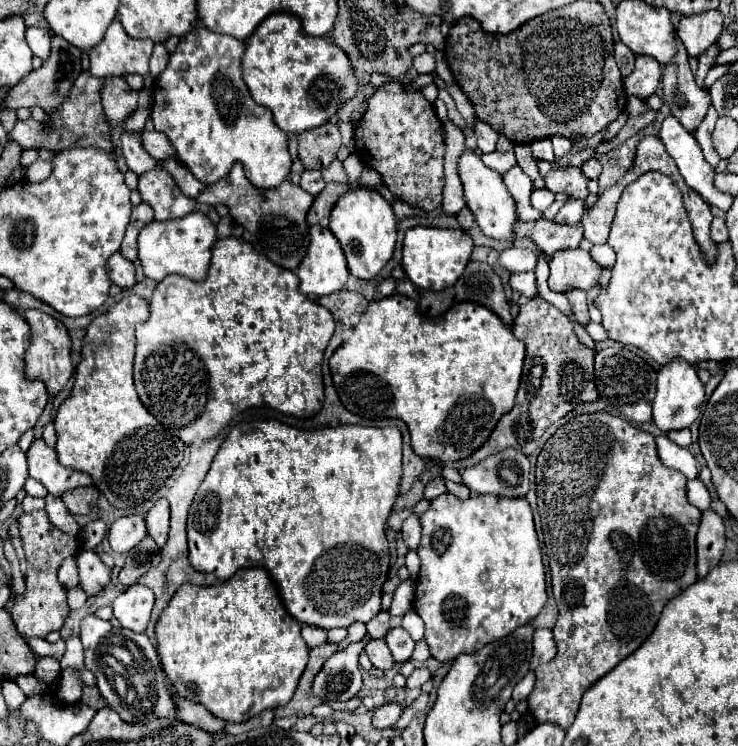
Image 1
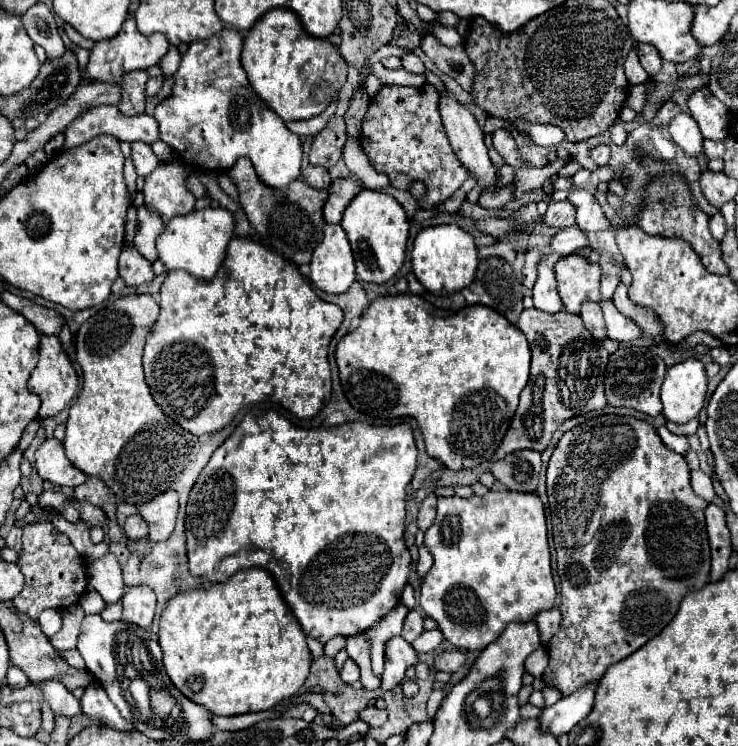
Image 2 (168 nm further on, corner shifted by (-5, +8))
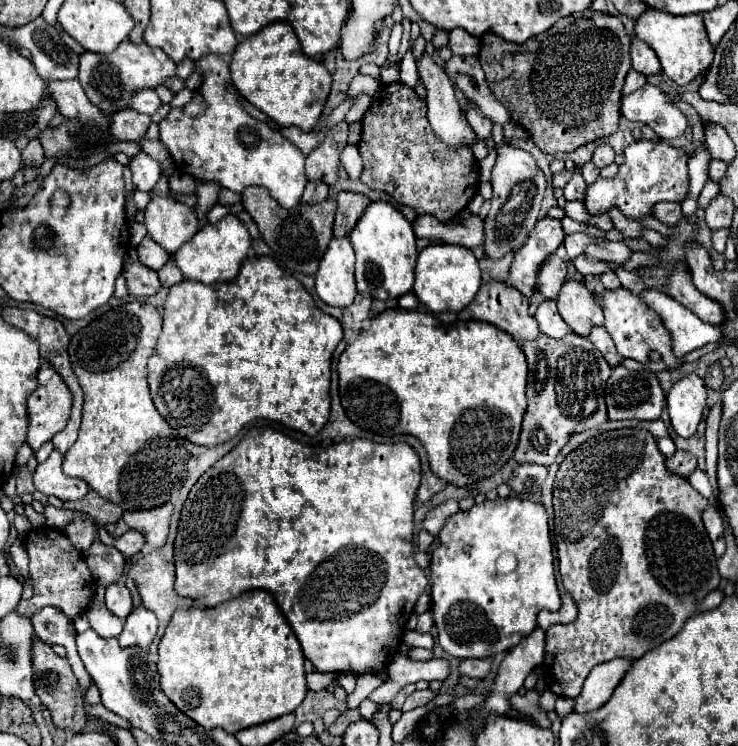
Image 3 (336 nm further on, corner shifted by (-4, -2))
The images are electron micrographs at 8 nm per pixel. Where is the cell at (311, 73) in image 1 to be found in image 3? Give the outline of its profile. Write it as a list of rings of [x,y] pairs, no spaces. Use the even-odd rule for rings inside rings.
[[[286,22],[268,24],[242,40],[230,62],[230,78],[238,92],[266,116],[280,126],[296,126],[304,132],[314,130],[332,84],[326,66],[302,52],[296,32]]]

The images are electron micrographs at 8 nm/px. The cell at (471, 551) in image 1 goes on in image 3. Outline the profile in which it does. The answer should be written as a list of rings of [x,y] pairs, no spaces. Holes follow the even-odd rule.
[[[522,498],[486,500],[484,504],[476,504],[468,512],[454,514],[448,520],[448,524],[442,528],[438,538],[440,538],[440,546],[432,552],[432,564],[430,564],[430,582],[432,582],[432,608],[430,610],[434,614],[434,622],[438,628],[438,642],[448,654],[456,658],[488,658],[488,656],[506,652],[514,648],[524,636],[528,636],[536,628],[536,616],[540,610],[556,612],[560,608],[560,592],[558,592],[556,576],[554,576],[554,554],[552,554],[552,540],[550,540],[550,528],[548,528],[548,514],[542,504],[532,502],[532,500],[522,500]]]

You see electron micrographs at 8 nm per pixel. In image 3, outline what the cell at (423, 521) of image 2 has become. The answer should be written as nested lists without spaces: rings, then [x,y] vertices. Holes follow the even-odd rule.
[[[448,500],[448,502],[444,502],[444,504],[432,508],[432,510],[426,514],[422,526],[424,526],[430,534],[438,536],[440,528],[444,528],[444,524],[448,522],[450,516],[454,516],[454,512],[460,512],[460,506],[458,506],[456,500]]]

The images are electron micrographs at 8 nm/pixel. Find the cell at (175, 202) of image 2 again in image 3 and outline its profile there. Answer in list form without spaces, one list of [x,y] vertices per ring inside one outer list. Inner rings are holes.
[[[162,176],[154,188],[154,196],[146,208],[148,234],[172,256],[186,240],[198,232],[194,210],[169,195],[169,179]]]

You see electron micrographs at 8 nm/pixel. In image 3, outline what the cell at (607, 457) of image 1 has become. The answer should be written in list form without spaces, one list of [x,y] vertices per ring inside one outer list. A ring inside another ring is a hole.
[[[624,428],[624,430],[602,432],[594,438],[590,438],[588,442],[584,442],[580,448],[576,448],[574,452],[570,452],[566,456],[566,460],[562,462],[562,466],[556,474],[556,482],[554,482],[554,540],[556,540],[556,550],[558,550],[560,576],[562,576],[564,588],[574,596],[574,600],[578,604],[578,618],[574,622],[554,624],[546,630],[546,658],[544,658],[542,670],[544,670],[546,688],[552,690],[556,696],[576,698],[582,692],[582,684],[594,666],[608,662],[608,660],[614,660],[614,658],[622,658],[622,656],[640,658],[648,650],[660,646],[662,642],[670,640],[672,636],[676,636],[680,632],[680,628],[684,626],[684,622],[694,614],[700,600],[704,600],[704,596],[710,594],[712,590],[716,590],[720,584],[720,574],[716,568],[716,556],[714,556],[710,538],[704,530],[704,524],[702,524],[702,512],[708,506],[708,500],[704,500],[704,496],[700,496],[688,484],[686,478],[670,474],[664,466],[664,460],[666,460],[666,456],[660,454],[654,436],[648,430]]]

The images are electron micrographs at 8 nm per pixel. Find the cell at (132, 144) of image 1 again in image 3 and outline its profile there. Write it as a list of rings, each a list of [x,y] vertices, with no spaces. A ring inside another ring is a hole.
[[[140,152],[138,156],[134,156],[130,160],[128,168],[132,170],[134,188],[142,190],[142,192],[150,192],[156,186],[158,178],[162,176],[160,164],[154,158],[150,158],[146,152]]]

